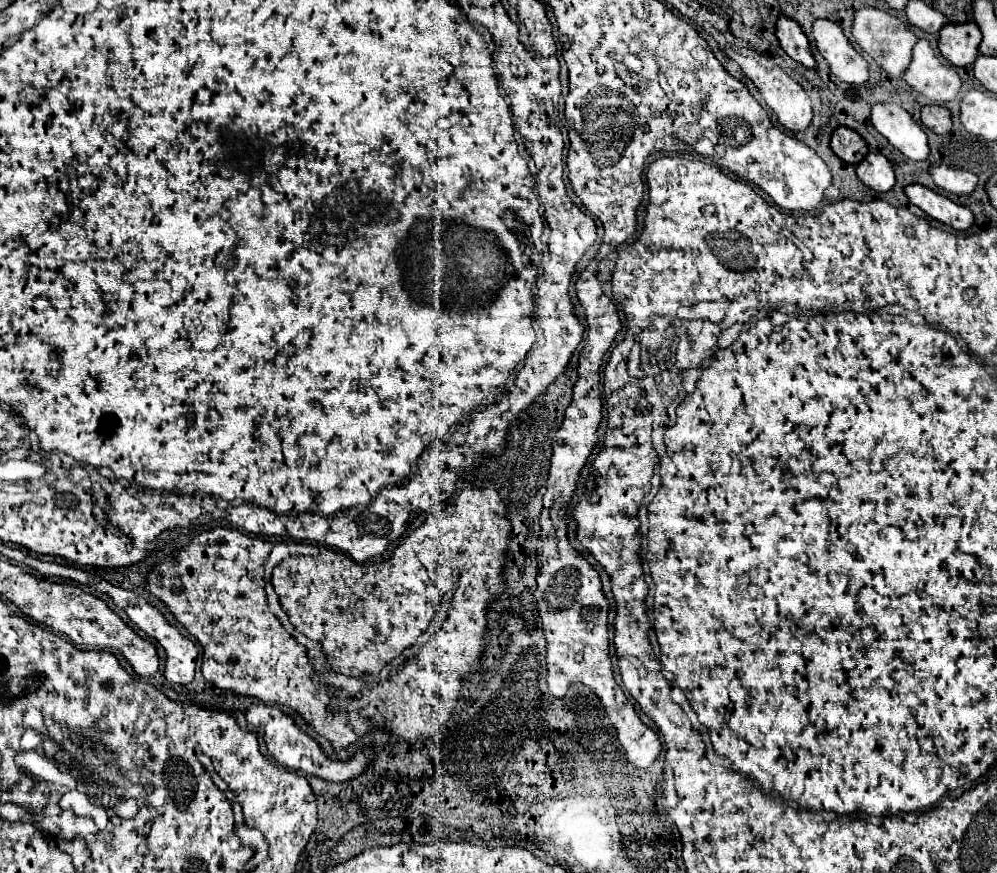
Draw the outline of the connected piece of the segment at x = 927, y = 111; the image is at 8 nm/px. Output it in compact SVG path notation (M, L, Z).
M925 105L921 109L921 121L937 135L945 135L951 129L951 113L945 105Z

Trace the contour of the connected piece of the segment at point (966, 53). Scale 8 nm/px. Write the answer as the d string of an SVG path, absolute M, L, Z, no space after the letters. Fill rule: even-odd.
M973 21L963 25L947 23L939 33L941 55L959 67L973 65L973 61L979 55L979 43L981 43L981 31Z

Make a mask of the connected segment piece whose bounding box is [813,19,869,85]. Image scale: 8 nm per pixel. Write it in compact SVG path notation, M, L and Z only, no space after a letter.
M817 19L813 23L813 37L819 53L829 61L831 71L841 81L863 85L869 79L867 61L853 49L839 23L831 19Z

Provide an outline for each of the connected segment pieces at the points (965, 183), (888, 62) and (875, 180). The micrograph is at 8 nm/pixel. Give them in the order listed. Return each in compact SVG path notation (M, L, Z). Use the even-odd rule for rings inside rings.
M945 165L933 167L931 177L937 187L955 195L971 195L977 187L977 175L963 169L951 169Z
M863 7L855 13L855 23L853 23L853 37L857 39L859 47L869 53L891 77L903 77L903 73L907 71L909 63L911 63L911 51L915 47L915 43L919 41L919 37L905 27L905 23L887 13L887 11L879 11L873 7Z
M869 153L861 165L857 165L857 177L875 191L889 191L895 185L893 165L881 153Z

